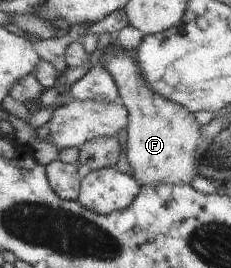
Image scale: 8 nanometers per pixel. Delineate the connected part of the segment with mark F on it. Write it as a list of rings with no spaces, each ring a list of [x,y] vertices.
[[[114,38],[105,55],[105,68],[117,83],[122,103],[129,110],[127,147],[123,157],[128,161],[132,175],[141,186],[162,183],[191,186],[199,176],[196,151],[202,138],[196,117],[185,106],[154,93],[141,77],[135,53],[120,48]]]

